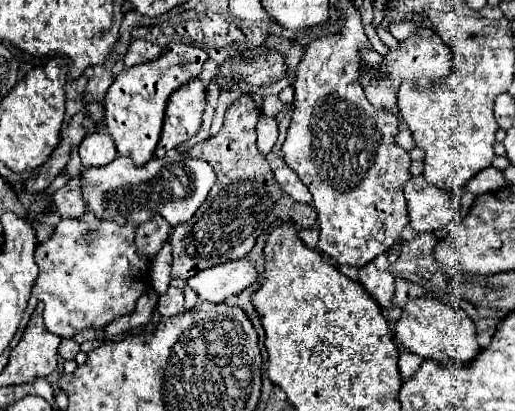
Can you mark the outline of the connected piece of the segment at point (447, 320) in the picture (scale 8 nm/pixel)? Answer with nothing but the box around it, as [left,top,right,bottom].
[394,297,480,363]

